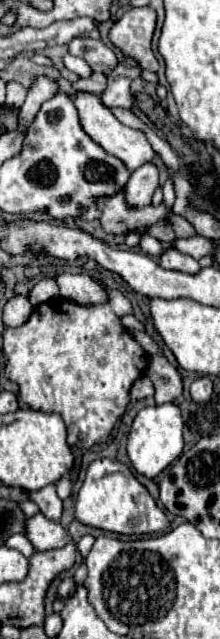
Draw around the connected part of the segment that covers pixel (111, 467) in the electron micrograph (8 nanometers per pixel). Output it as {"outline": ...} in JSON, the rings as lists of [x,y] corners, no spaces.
{"outline":[[[96,459],[90,463],[86,479],[76,497],[76,519],[90,527],[122,535],[158,533],[170,525],[166,513],[156,507],[156,501],[148,489],[132,475],[132,471],[124,463],[110,459]]]}

